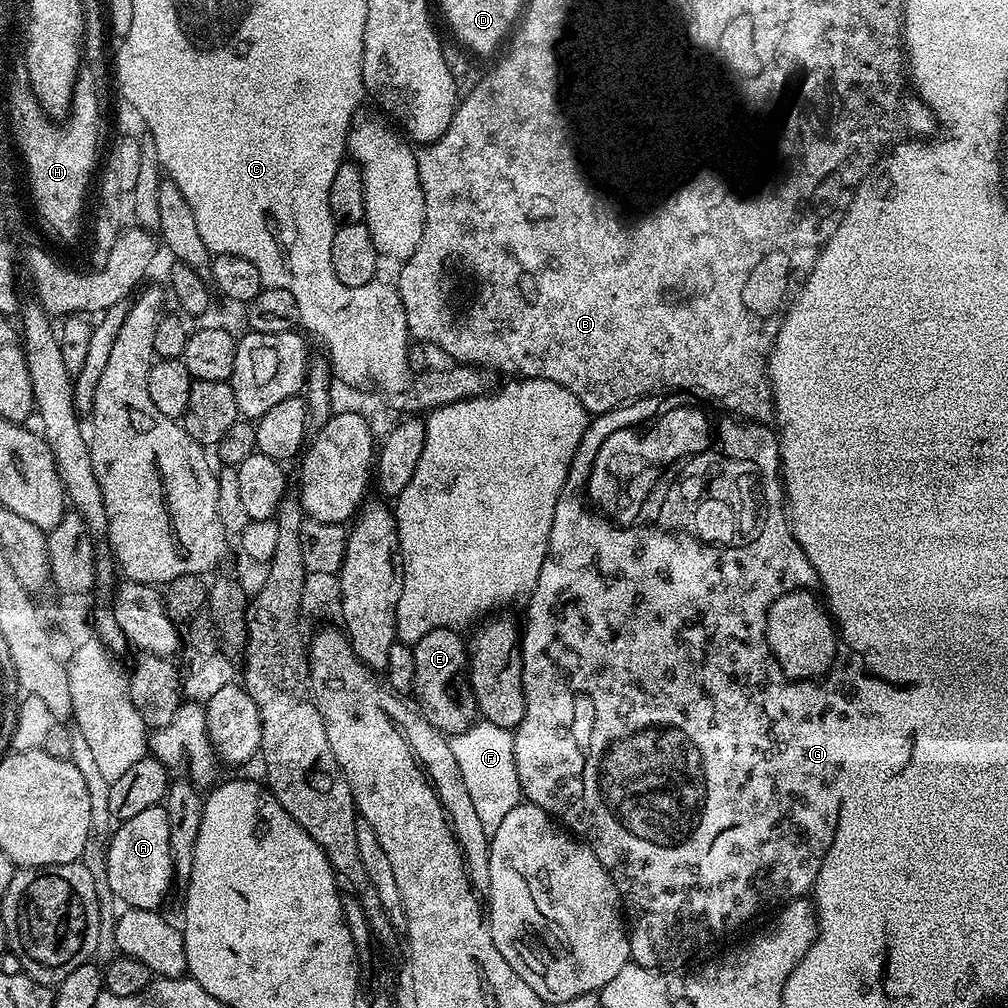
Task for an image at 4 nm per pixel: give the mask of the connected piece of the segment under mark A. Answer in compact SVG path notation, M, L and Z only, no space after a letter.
M163 803L150 806L148 810L141 811L135 818L123 821L111 833L106 844L107 870L109 886L116 899L124 901L129 908L142 910L156 910L160 903L168 896L168 891L174 885L172 859L170 858L170 818Z

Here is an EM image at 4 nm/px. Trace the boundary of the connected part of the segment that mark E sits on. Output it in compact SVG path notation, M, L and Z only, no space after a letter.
M439 628L430 630L430 634L422 634L419 642L412 645L414 686L411 695L416 696L415 707L431 728L449 738L462 734L478 719L476 699L468 679L470 652L460 635L457 629Z

